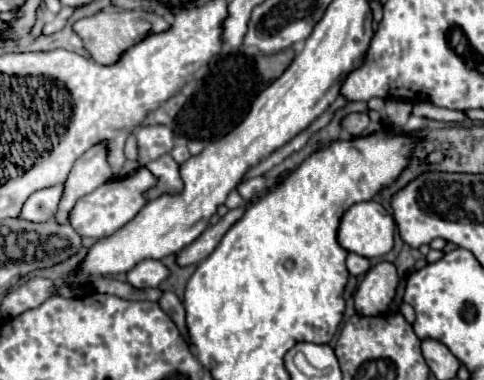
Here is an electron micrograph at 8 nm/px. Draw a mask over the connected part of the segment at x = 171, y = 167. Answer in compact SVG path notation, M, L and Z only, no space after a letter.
M164 154L158 160L146 164L146 168L154 176L158 176L158 186L148 192L148 198L156 198L162 192L178 192L182 188L182 180L180 180L180 174L178 174L178 164L174 162L174 158L170 154Z

